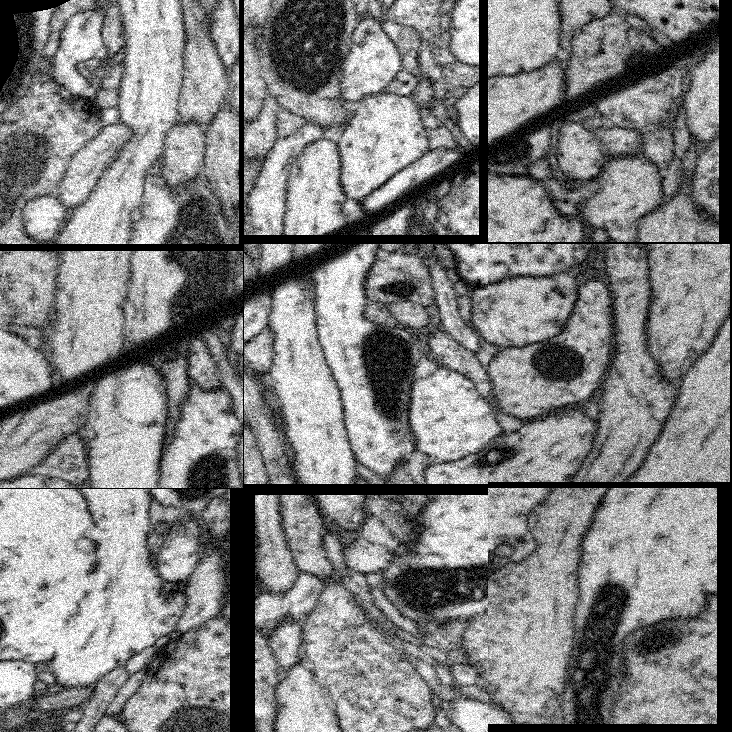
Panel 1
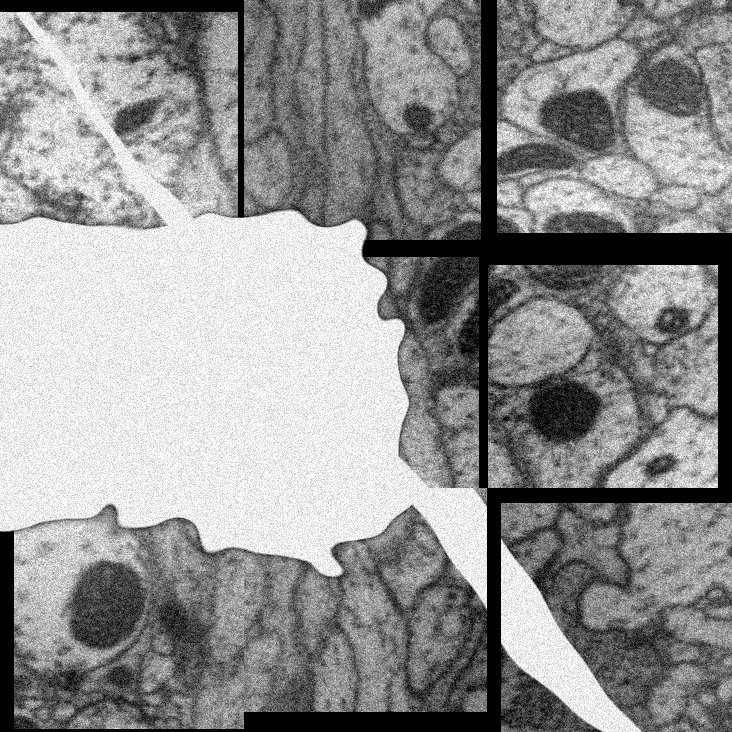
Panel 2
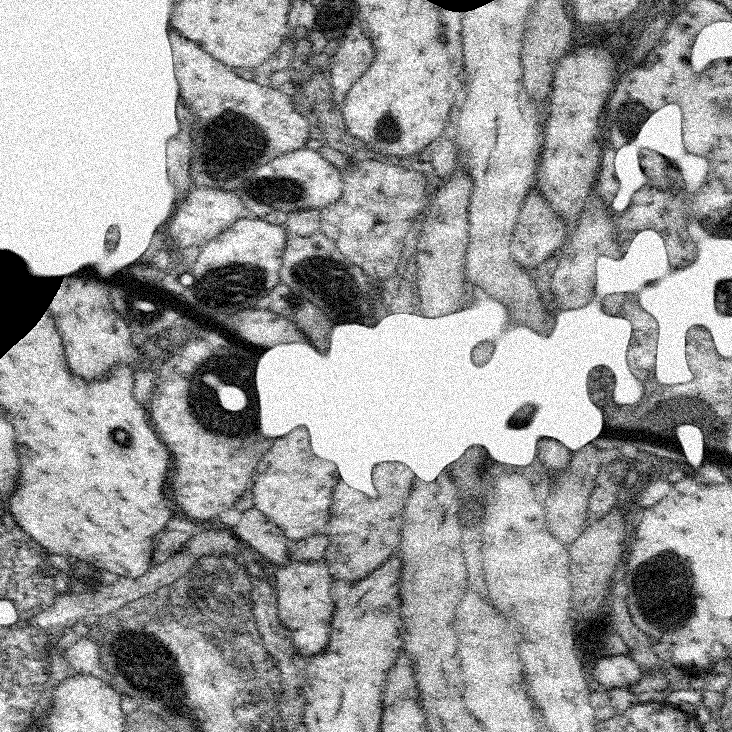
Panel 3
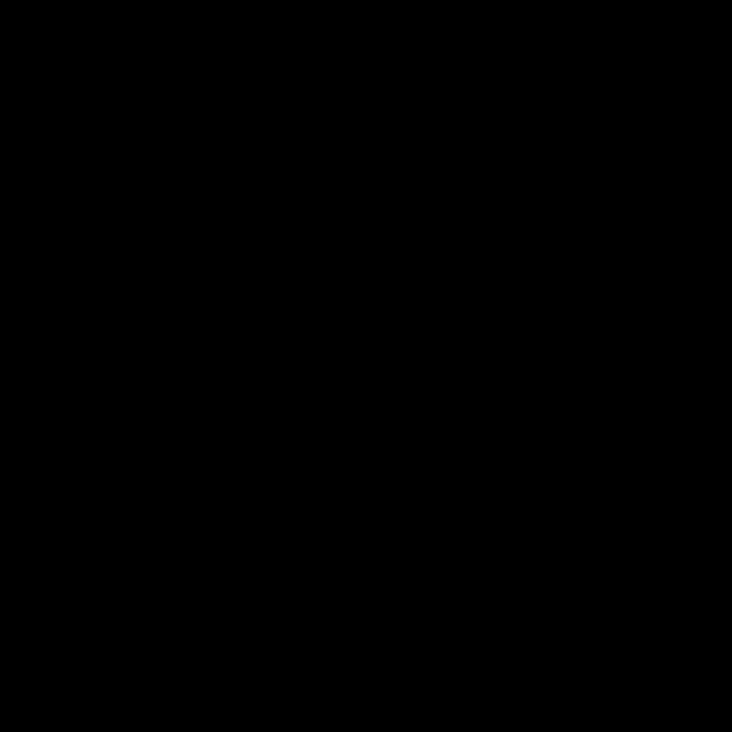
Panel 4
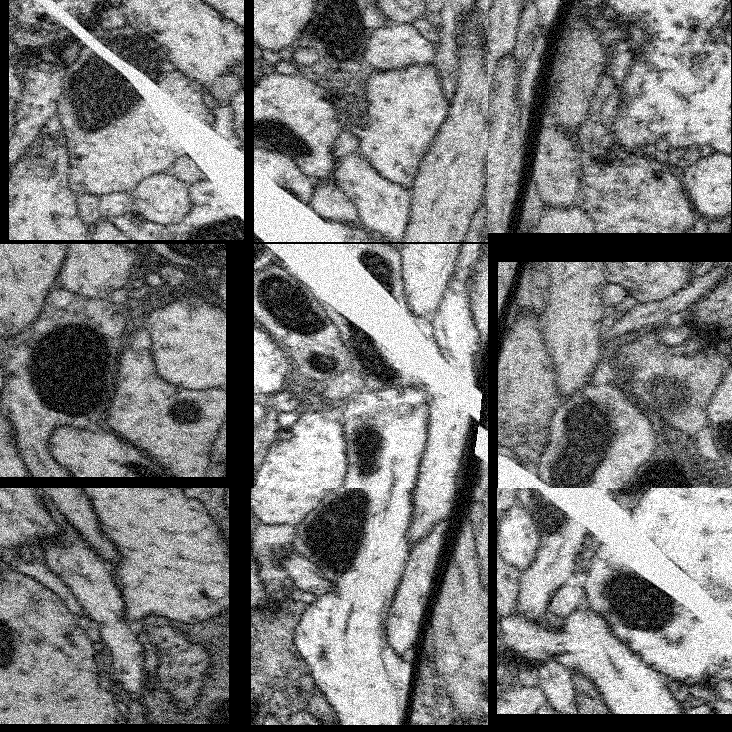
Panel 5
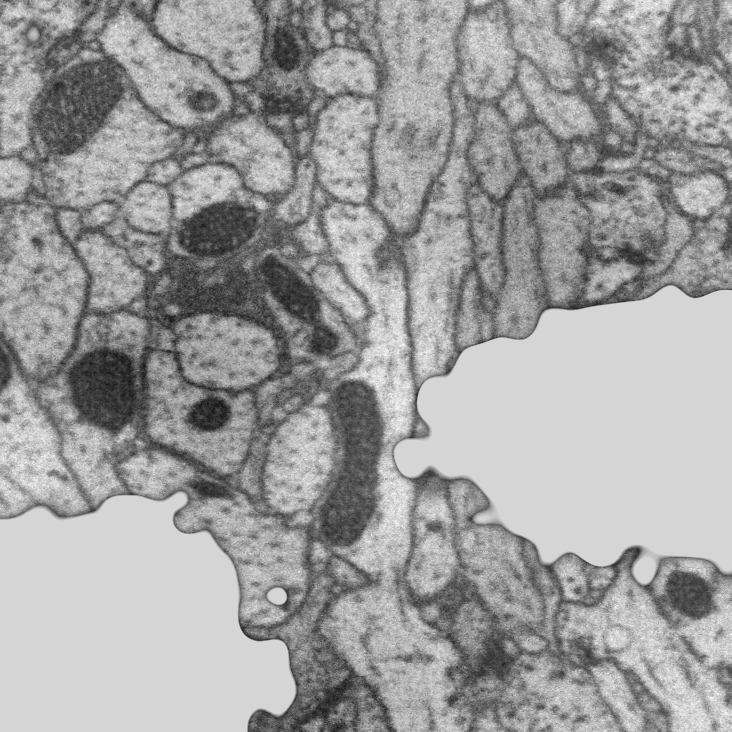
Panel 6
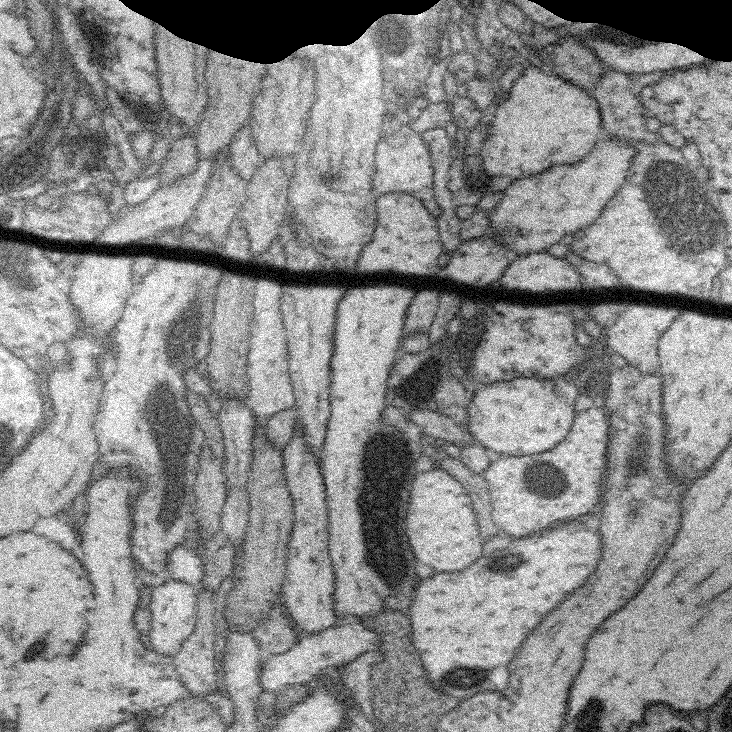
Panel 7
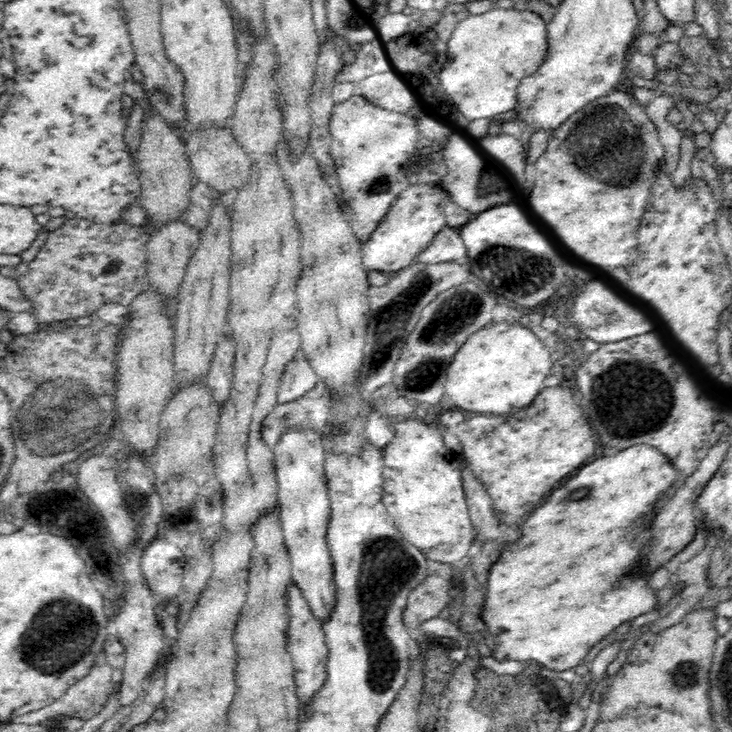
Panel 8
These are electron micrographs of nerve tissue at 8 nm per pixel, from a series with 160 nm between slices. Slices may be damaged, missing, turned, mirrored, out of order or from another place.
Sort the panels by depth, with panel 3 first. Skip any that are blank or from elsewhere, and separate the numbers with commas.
3, 2, 8, 5, 6, 7, 1

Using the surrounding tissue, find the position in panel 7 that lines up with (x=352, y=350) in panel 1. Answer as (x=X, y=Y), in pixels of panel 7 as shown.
(x=352, y=454)

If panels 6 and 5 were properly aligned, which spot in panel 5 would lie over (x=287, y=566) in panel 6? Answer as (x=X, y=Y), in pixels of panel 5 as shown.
(x=275, y=572)

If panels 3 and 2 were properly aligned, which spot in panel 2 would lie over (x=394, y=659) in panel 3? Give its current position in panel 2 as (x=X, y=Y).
(x=352, y=661)

